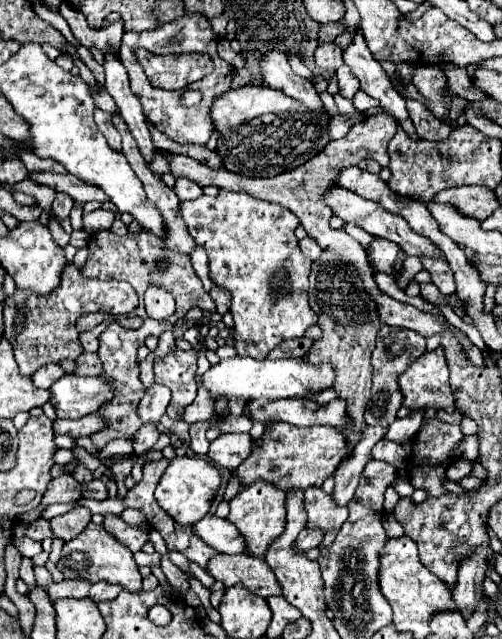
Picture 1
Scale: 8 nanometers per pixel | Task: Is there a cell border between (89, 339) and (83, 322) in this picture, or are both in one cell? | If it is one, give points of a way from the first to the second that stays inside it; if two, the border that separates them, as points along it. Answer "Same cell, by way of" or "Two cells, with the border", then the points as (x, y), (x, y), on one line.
Two cells, with the border (81, 332), (91, 331), (100, 323), (103, 323), (107, 318)

